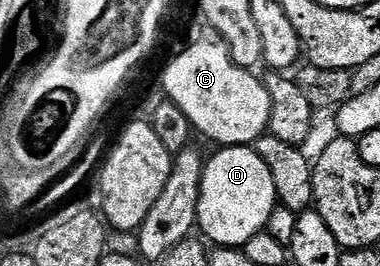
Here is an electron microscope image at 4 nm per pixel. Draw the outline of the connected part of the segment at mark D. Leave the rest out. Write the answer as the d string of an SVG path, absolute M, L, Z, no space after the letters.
M223 146L203 166L197 206L197 228L212 245L242 249L257 233L264 231L269 214L277 206L273 174L251 146Z

